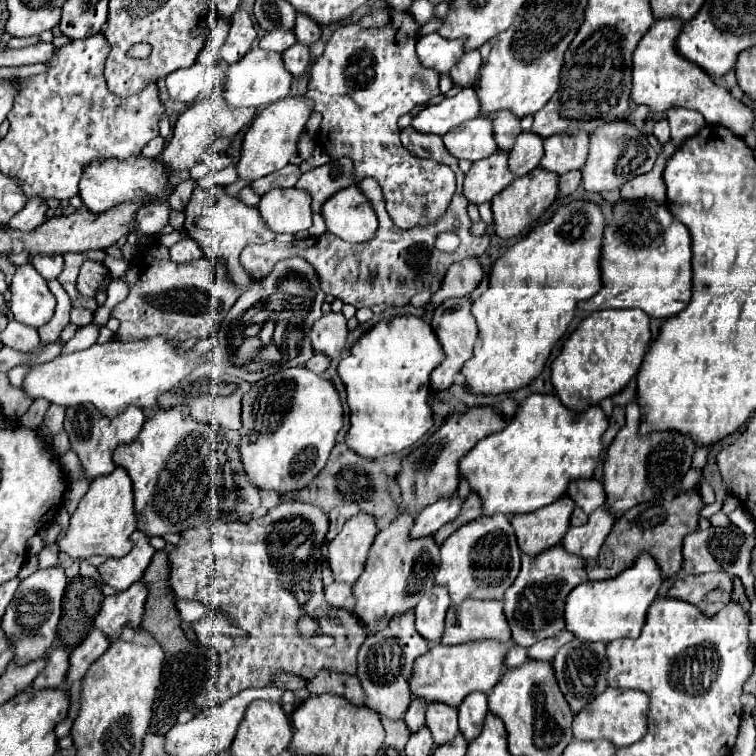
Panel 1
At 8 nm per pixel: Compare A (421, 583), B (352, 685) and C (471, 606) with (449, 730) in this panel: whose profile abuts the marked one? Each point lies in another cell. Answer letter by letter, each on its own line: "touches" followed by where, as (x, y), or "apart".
A: apart
B: apart
C: apart

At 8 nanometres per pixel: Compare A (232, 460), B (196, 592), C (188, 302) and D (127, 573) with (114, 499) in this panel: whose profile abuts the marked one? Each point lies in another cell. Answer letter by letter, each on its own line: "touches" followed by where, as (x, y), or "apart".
A: touches (133, 493)
B: apart
C: apart
D: touches (129, 551)

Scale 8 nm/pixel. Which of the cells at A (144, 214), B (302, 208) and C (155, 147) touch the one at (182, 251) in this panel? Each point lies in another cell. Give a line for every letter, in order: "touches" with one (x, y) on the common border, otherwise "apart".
A: apart
B: apart
C: apart

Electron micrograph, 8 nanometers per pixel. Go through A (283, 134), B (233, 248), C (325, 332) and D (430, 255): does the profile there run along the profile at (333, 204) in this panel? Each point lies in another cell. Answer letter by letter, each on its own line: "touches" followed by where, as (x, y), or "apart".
A: apart
B: apart
C: apart
D: touches (376, 217)

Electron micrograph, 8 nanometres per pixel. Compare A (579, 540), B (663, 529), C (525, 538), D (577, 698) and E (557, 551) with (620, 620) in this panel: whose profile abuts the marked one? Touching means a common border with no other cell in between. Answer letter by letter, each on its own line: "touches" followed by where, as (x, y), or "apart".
A: apart
B: touches (631, 565)
C: apart
D: touches (590, 641)
E: touches (565, 602)

